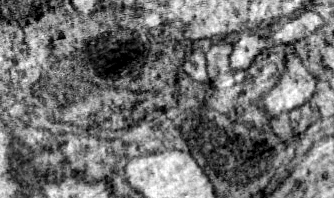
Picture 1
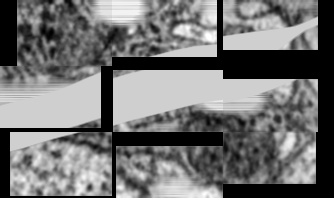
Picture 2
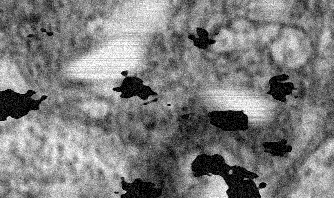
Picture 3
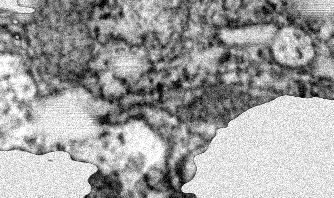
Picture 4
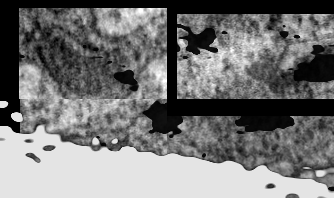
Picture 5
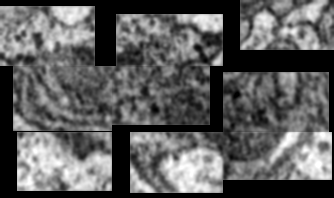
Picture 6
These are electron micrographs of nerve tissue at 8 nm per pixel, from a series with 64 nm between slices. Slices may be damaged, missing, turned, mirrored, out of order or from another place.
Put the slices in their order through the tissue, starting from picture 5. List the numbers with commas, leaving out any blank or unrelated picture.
5, 1, 6, 2, 3, 4

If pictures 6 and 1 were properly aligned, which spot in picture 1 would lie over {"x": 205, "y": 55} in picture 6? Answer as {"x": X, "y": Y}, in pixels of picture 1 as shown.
{"x": 201, "y": 41}

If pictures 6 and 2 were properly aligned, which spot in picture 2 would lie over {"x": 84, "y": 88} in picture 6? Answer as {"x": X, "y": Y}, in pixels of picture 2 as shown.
{"x": 57, "y": 73}

